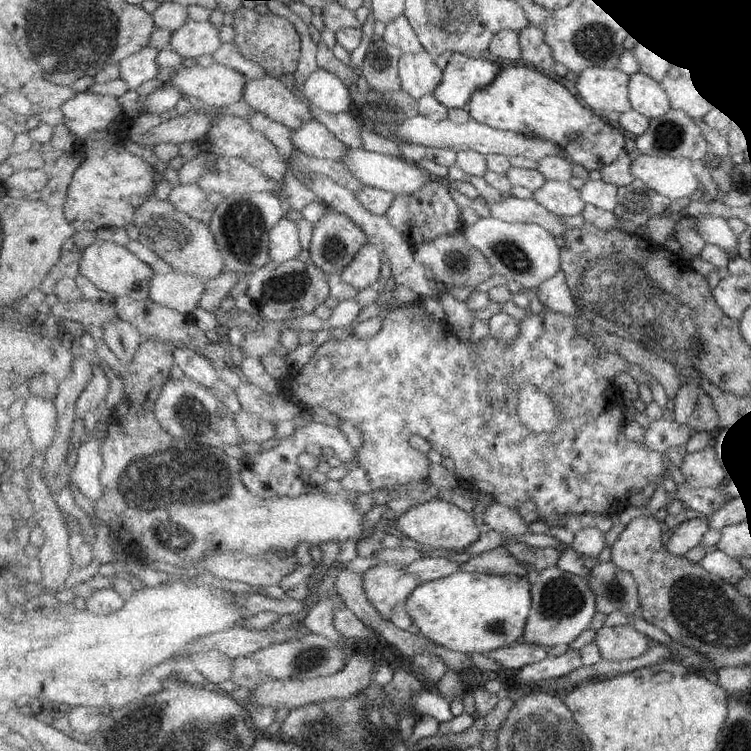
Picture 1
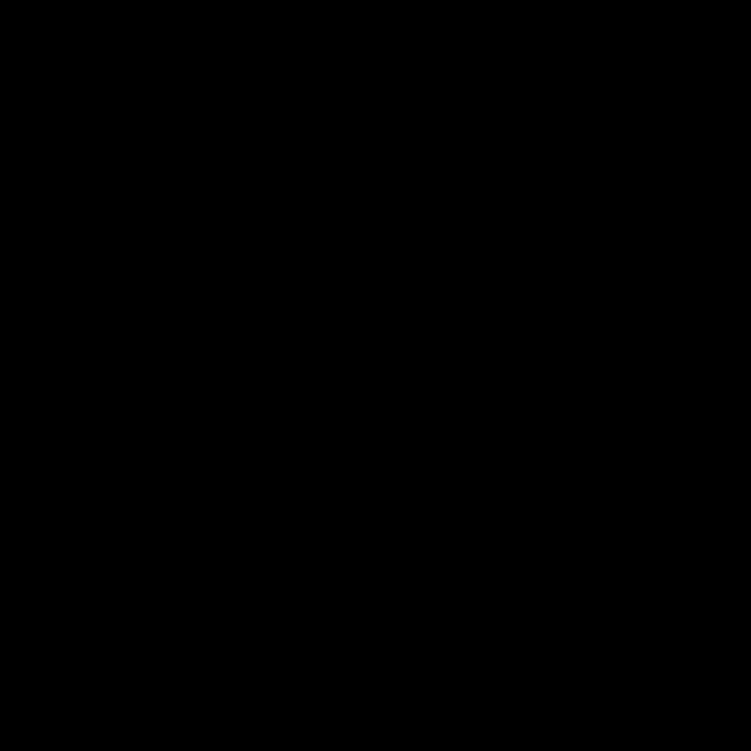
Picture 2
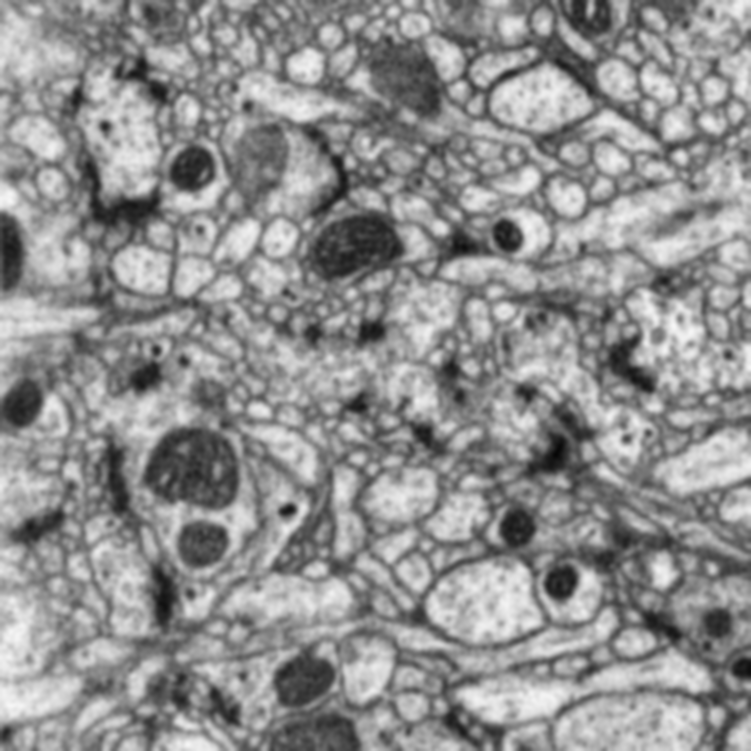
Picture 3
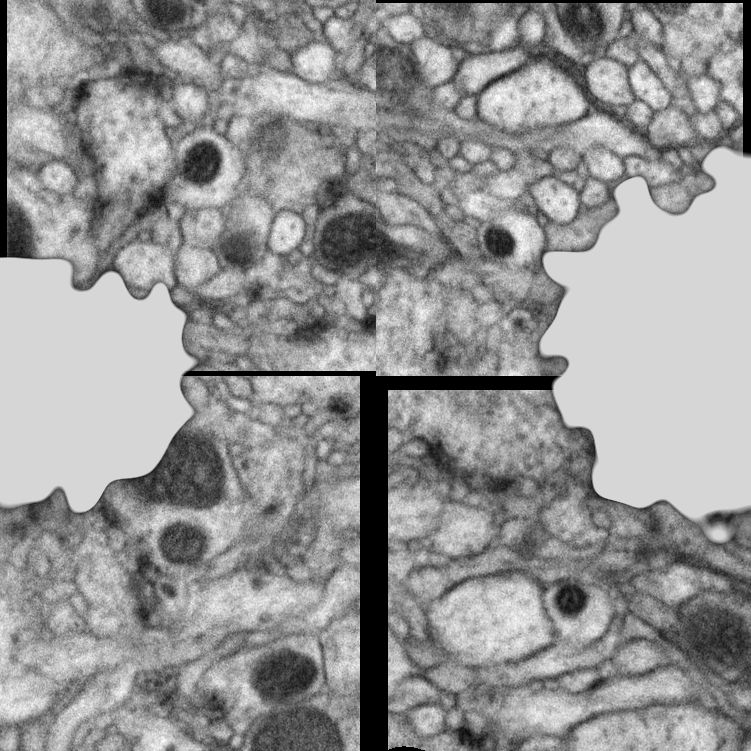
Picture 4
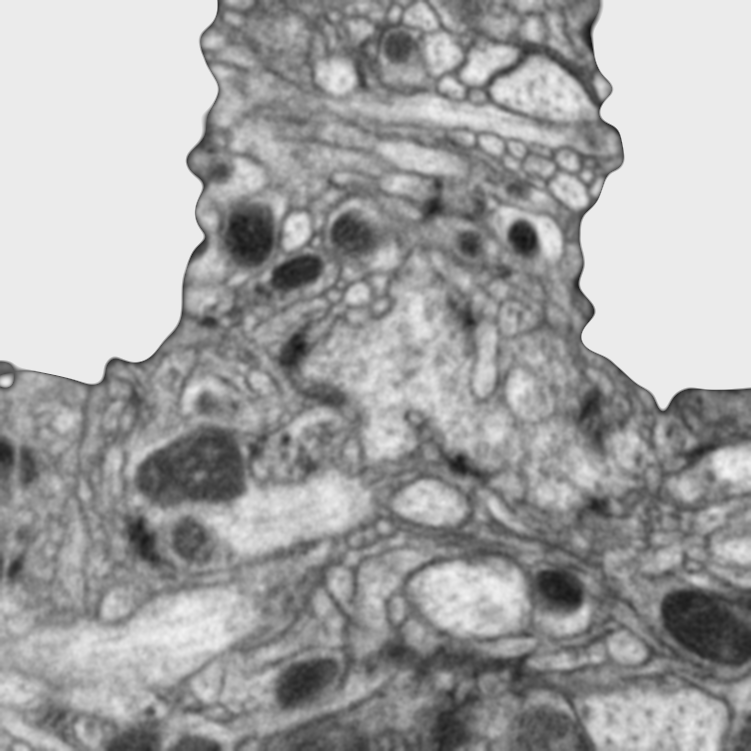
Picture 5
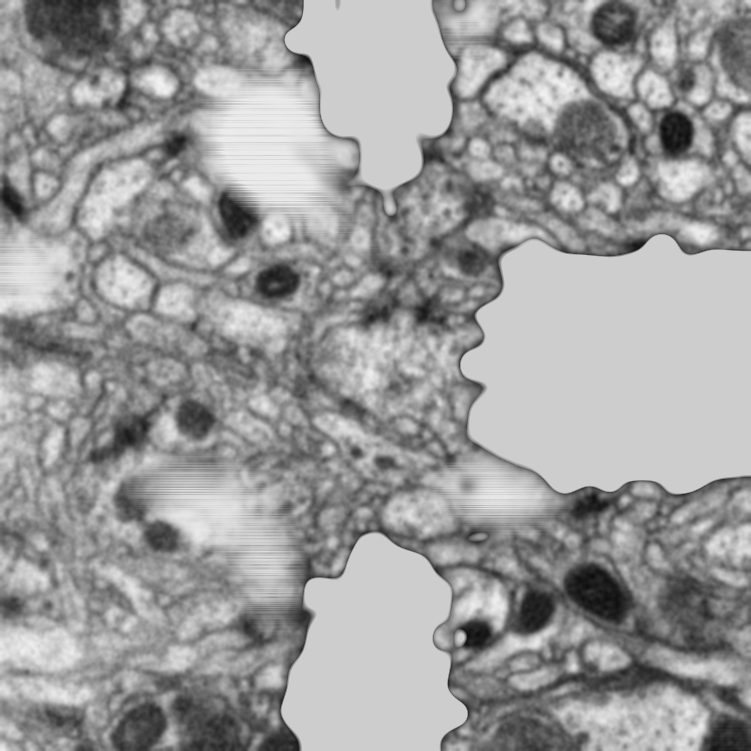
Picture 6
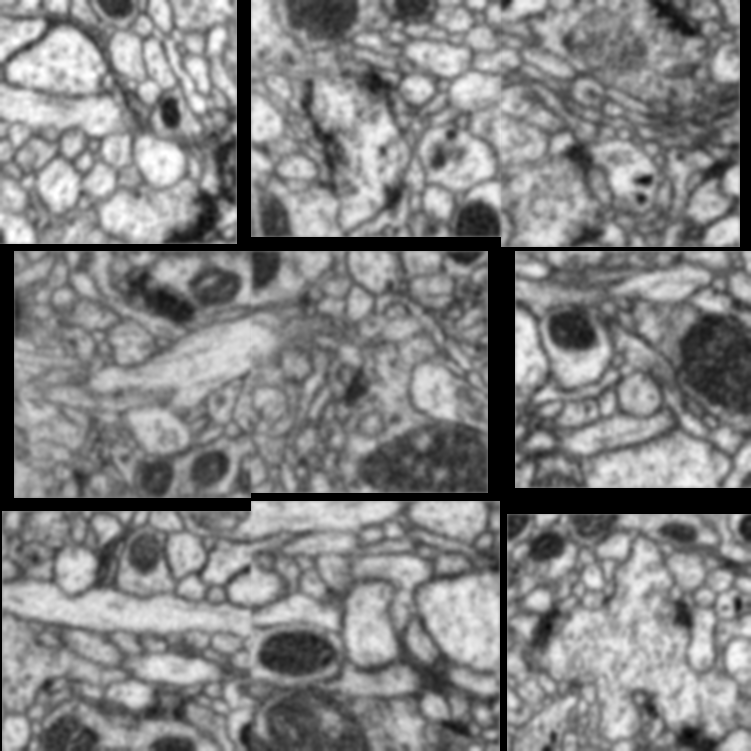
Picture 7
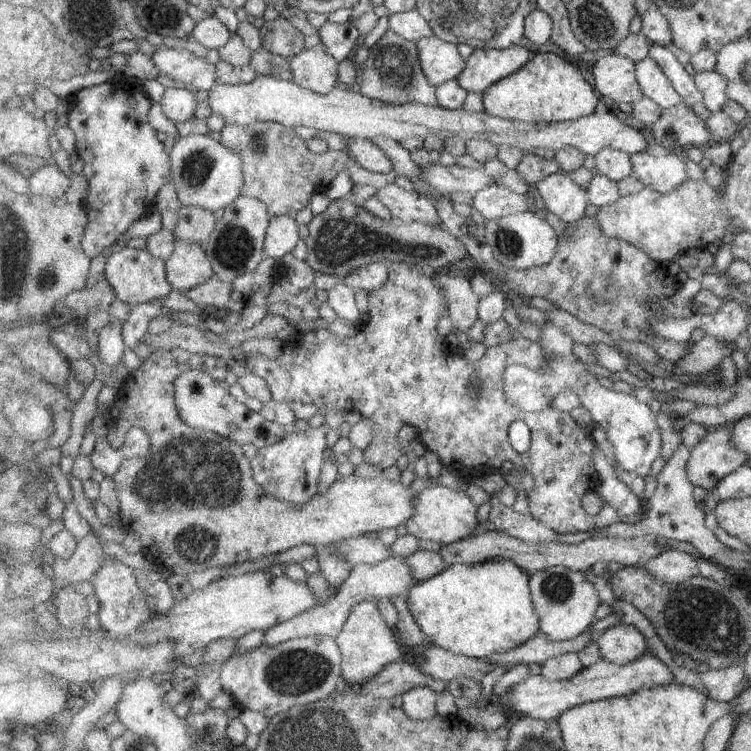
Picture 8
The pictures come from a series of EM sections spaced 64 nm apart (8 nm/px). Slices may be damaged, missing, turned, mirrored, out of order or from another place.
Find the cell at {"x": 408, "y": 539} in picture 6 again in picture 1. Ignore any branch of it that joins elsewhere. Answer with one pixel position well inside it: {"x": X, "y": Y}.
{"x": 388, "y": 584}

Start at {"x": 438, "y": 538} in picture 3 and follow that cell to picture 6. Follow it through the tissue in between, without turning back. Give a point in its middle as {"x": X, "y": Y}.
{"x": 424, "y": 513}

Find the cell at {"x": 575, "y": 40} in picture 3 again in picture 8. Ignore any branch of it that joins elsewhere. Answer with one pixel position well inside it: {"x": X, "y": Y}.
{"x": 562, "y": 35}

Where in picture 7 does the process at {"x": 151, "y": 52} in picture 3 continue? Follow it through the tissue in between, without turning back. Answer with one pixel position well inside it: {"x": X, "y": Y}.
{"x": 435, "y": 57}

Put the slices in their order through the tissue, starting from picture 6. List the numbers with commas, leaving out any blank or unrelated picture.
6, 1, 5, 7, 8, 4, 3

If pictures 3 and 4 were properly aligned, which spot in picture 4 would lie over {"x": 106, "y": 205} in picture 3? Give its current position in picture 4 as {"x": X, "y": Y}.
{"x": 112, "y": 200}

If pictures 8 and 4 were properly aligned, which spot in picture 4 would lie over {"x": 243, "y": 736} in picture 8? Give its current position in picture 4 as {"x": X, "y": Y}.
{"x": 227, "y": 736}

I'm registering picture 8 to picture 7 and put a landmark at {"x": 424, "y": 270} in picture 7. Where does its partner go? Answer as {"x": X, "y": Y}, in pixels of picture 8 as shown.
{"x": 192, "y": 278}

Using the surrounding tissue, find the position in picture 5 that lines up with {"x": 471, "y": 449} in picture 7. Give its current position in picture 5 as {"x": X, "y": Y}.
{"x": 225, "y": 449}

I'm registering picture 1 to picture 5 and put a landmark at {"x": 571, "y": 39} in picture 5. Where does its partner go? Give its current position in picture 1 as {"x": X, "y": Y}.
{"x": 554, "y": 47}

